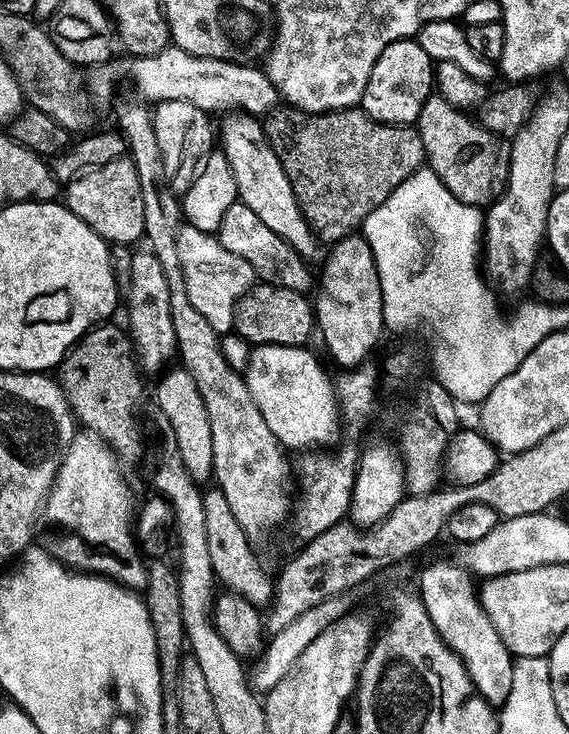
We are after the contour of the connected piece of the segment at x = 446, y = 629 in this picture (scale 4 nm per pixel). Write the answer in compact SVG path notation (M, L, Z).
M438 562L420 574L419 580L420 599L439 636L460 656L479 695L492 707L503 707L512 692L515 659L481 606L472 574L457 563Z

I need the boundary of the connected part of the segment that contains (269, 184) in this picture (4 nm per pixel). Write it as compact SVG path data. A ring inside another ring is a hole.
M232 114L222 128L222 151L234 170L234 180L238 182L239 203L246 205L270 230L274 230L283 240L304 257L305 260L315 261L318 241L312 227L300 209L298 198L294 194L294 186L268 141L265 125L255 116L247 114Z

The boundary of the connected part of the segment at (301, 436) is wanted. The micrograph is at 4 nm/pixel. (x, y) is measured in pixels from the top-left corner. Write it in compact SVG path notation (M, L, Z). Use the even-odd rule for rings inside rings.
M282 345L257 347L246 373L248 389L266 418L266 426L285 449L324 450L336 440L342 429L340 401L333 377L328 377L320 360L307 347L286 348Z

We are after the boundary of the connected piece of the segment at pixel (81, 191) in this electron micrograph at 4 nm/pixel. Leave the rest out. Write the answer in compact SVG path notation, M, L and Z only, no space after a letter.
M131 158L114 160L80 179L73 179L71 183L66 188L66 207L109 245L135 246L139 240L145 239L146 202L136 163Z

